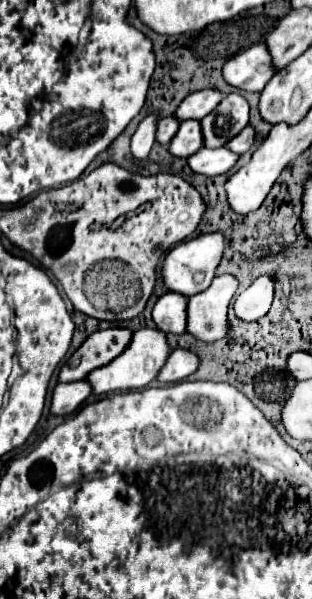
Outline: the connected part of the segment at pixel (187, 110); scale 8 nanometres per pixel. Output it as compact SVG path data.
M203 89L203 91L195 91L191 95L187 95L181 105L175 111L175 117L179 121L185 119L203 119L205 115L209 115L221 101L223 101L223 93L217 89Z

